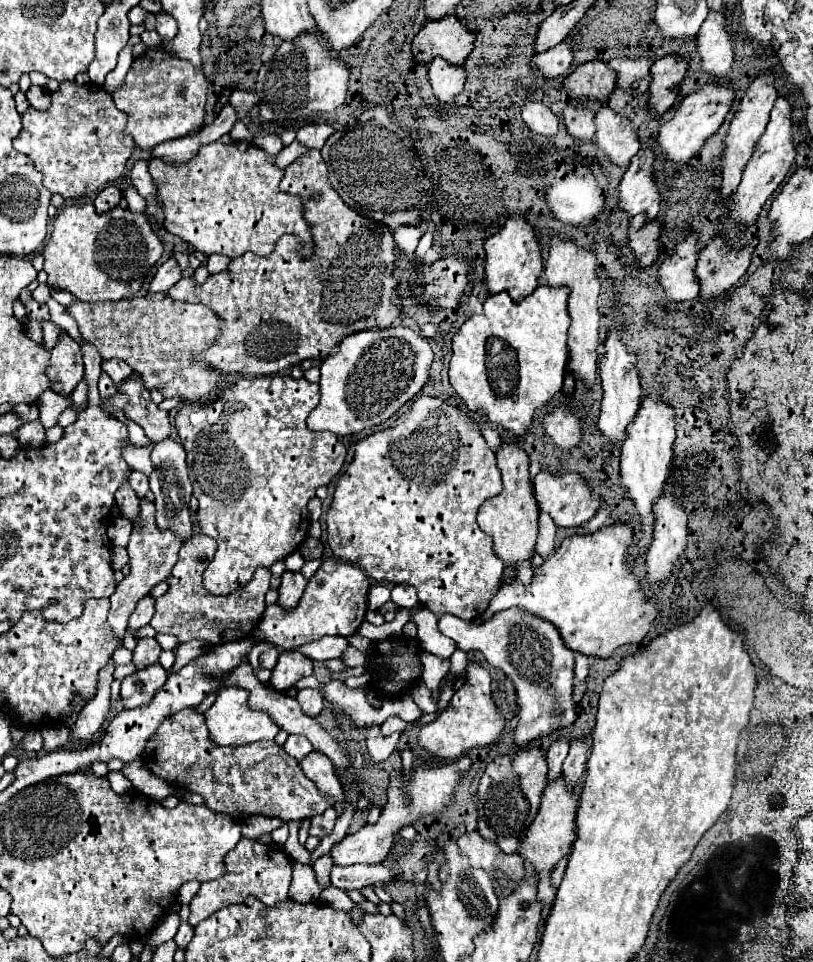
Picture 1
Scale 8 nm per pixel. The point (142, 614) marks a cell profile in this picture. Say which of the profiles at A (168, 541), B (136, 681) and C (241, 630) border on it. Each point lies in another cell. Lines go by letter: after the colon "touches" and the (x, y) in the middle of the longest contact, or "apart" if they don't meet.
A: touches (134, 609)
B: apart
C: touches (153, 612)

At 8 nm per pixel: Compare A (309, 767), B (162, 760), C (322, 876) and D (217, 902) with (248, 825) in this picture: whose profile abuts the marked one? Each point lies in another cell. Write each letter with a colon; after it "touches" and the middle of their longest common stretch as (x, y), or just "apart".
A: apart
B: touches (263, 815)
C: apart
D: touches (250, 838)

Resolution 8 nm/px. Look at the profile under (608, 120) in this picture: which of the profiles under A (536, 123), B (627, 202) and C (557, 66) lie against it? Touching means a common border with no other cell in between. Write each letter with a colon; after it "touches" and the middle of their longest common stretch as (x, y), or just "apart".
A: apart
B: touches (633, 157)
C: apart

